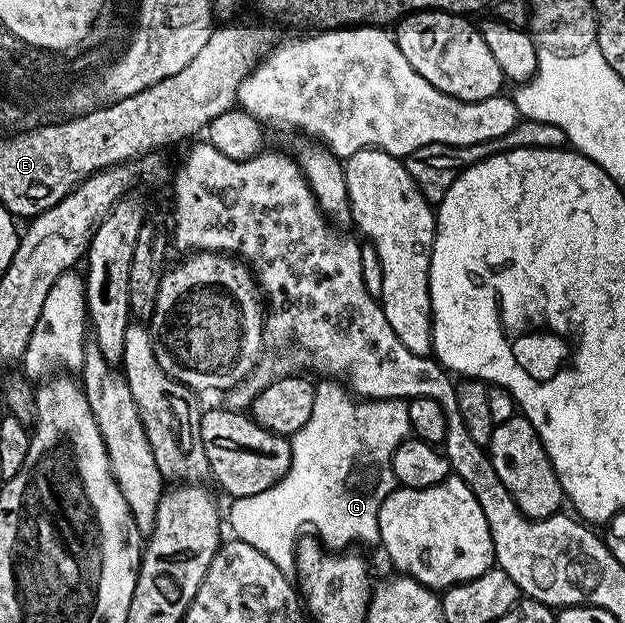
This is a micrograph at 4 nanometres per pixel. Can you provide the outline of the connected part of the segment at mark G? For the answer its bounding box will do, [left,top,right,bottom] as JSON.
[227,381,411,573]

